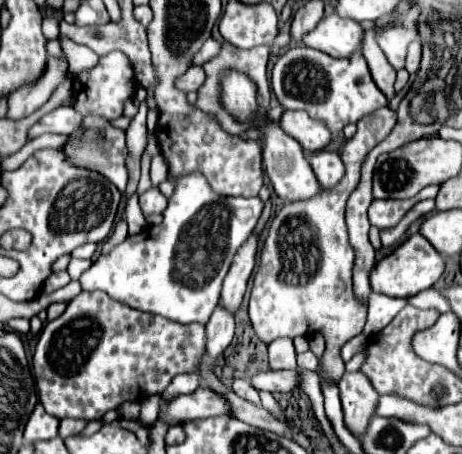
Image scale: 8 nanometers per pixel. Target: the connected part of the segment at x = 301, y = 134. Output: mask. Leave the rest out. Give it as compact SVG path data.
M284 110L280 116L280 126L286 134L290 134L294 140L298 140L300 146L308 152L322 150L332 140L330 130L322 122L312 120L302 110L290 110L290 112Z

